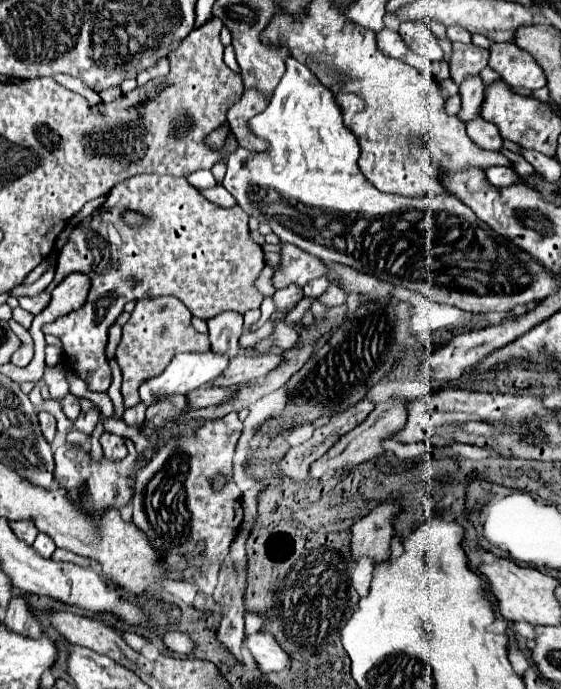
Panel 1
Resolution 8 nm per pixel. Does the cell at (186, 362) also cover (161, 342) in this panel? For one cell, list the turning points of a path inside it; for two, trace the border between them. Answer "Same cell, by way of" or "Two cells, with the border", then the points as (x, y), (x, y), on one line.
Two cells, with the border (141, 402), (139, 385), (143, 381), (163, 373), (173, 360), (173, 357), (184, 352), (207, 352), (211, 350)

